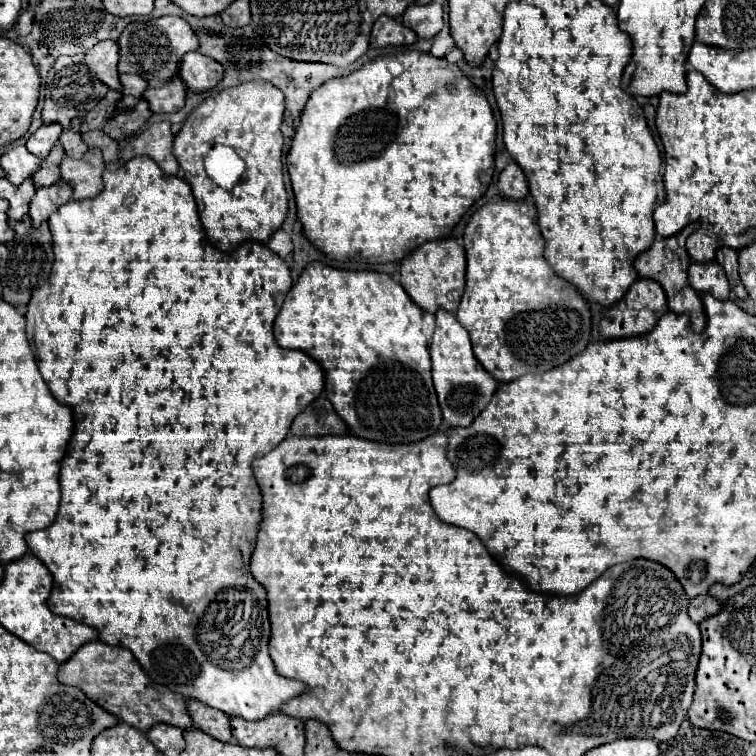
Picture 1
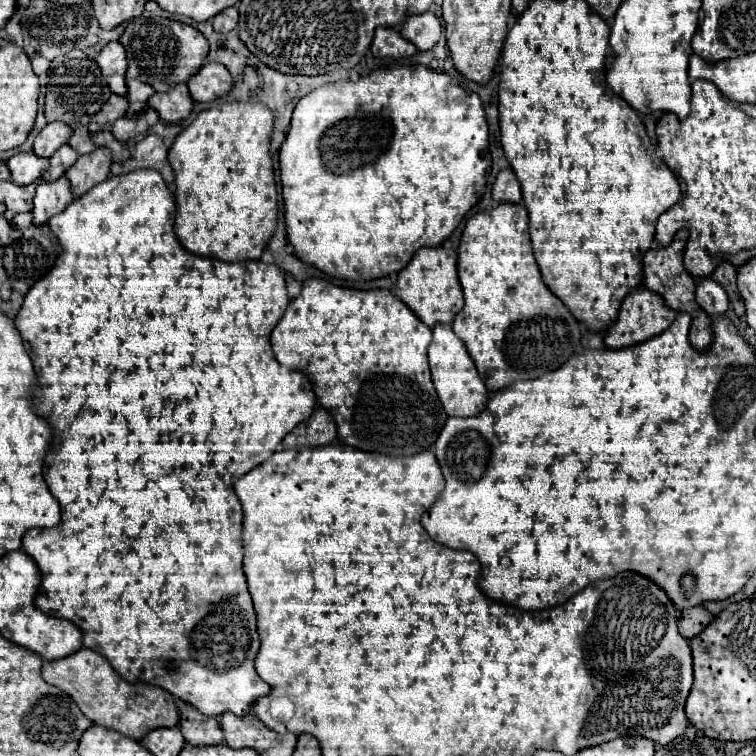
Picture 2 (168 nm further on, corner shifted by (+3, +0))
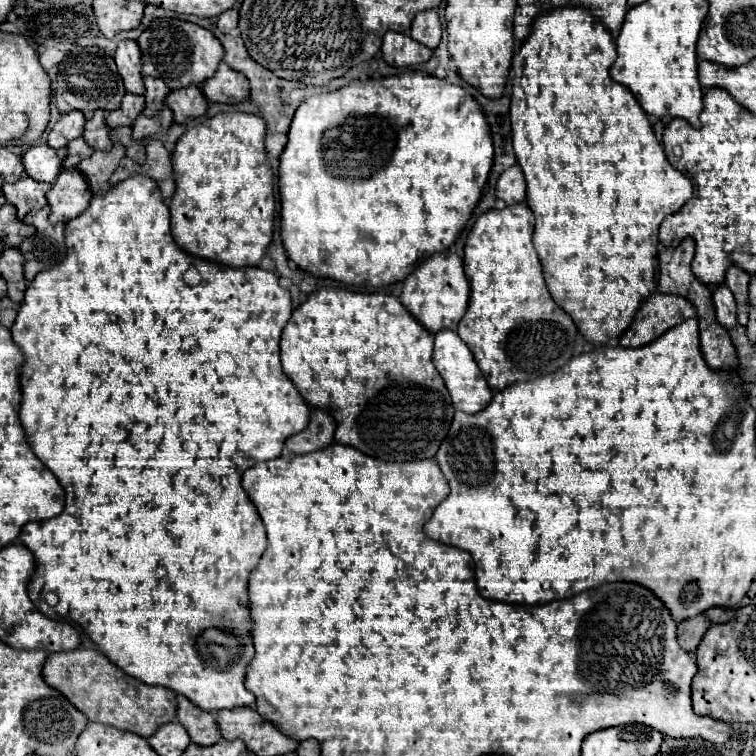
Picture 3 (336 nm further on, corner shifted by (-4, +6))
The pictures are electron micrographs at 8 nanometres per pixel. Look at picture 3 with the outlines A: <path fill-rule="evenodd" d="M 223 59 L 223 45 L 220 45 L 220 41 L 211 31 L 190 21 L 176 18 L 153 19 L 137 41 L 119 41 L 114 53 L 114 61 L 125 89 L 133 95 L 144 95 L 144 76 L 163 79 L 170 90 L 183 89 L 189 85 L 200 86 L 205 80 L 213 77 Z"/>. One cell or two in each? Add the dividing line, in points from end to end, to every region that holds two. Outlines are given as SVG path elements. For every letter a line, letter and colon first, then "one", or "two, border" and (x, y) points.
A: two, border (136, 41), (141, 51), (140, 72), (143, 76)

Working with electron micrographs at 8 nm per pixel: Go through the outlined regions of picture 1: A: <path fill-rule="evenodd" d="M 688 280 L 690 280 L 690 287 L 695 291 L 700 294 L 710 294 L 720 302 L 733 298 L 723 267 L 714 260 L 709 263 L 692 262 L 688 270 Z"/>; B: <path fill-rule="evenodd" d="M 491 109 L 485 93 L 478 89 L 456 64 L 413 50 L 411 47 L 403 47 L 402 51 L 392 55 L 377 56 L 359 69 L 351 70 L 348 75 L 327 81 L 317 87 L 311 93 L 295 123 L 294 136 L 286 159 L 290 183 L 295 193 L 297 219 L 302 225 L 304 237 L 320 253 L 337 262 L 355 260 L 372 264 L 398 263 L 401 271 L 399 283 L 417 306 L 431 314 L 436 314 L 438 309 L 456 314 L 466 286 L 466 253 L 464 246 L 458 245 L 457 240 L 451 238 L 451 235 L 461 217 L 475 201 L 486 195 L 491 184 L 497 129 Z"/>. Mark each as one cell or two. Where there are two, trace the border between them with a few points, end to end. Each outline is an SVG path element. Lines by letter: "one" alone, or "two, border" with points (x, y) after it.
A: one
B: two, border (450, 237), (423, 242), (407, 254), (399, 263)

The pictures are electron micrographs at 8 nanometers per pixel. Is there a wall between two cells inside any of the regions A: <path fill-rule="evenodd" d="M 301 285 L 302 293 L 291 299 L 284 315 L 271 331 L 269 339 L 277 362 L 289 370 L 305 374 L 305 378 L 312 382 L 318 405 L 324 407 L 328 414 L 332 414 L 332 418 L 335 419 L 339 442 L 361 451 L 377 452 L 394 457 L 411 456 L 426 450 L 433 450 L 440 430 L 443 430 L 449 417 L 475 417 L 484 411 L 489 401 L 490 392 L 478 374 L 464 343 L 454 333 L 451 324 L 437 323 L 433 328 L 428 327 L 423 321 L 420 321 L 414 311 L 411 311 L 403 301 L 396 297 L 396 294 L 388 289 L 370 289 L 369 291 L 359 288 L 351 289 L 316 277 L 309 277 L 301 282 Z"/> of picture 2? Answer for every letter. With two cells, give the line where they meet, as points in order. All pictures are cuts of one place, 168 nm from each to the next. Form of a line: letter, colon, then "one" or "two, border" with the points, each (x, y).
A: two, border (433, 328), (432, 338), (426, 349), (426, 356), (435, 393), (449, 416)

